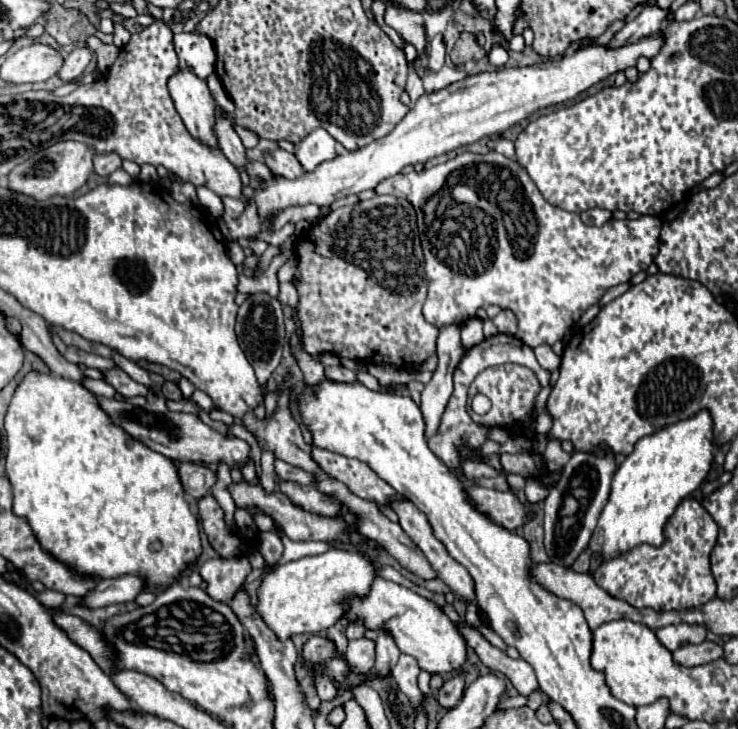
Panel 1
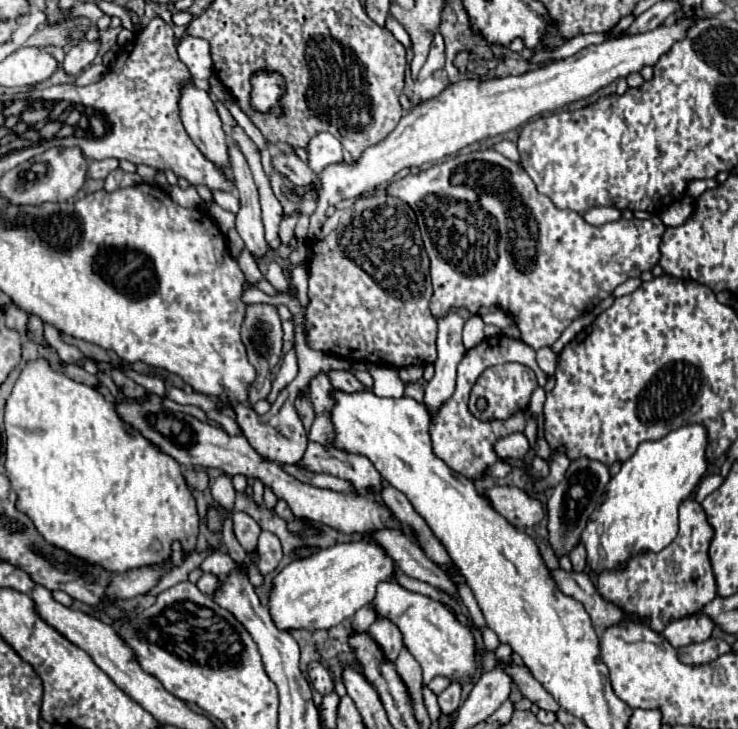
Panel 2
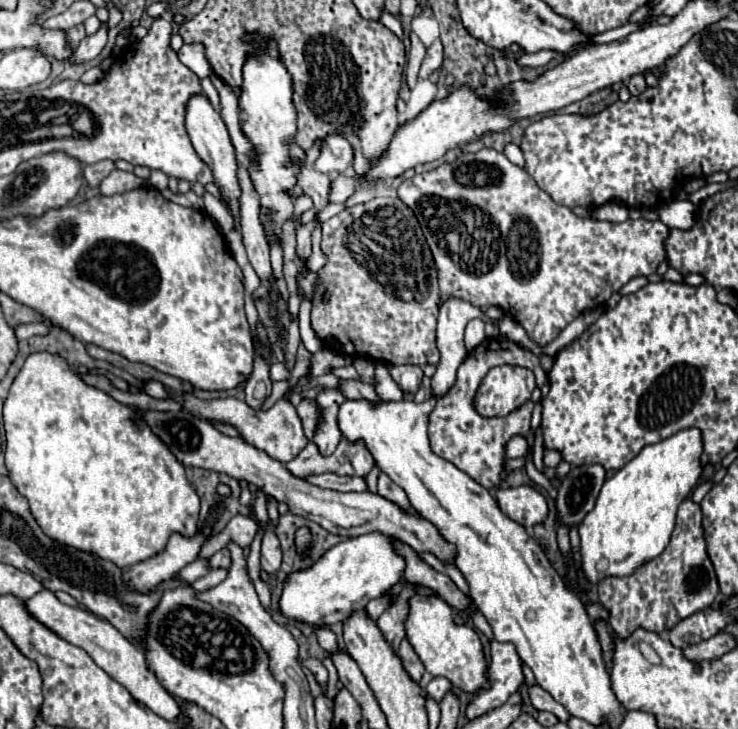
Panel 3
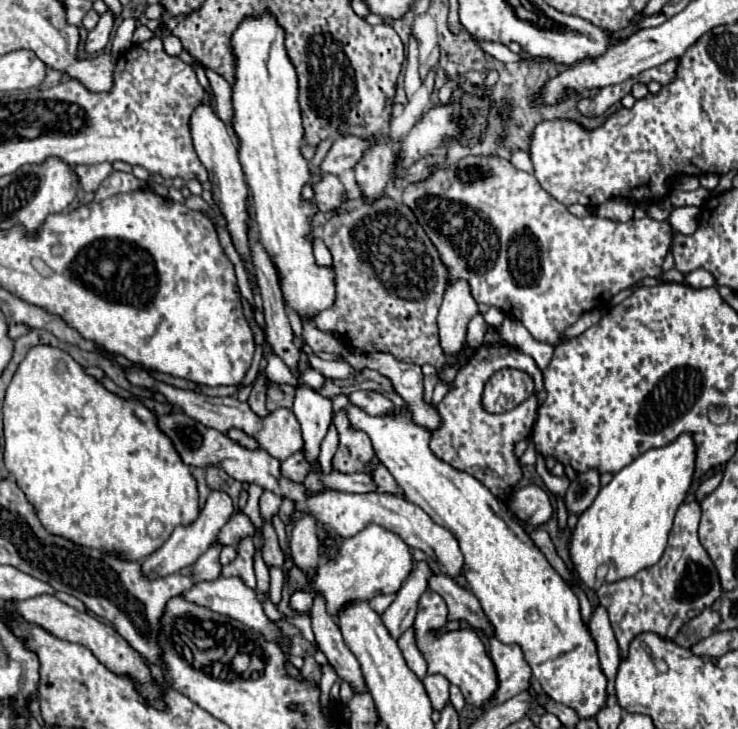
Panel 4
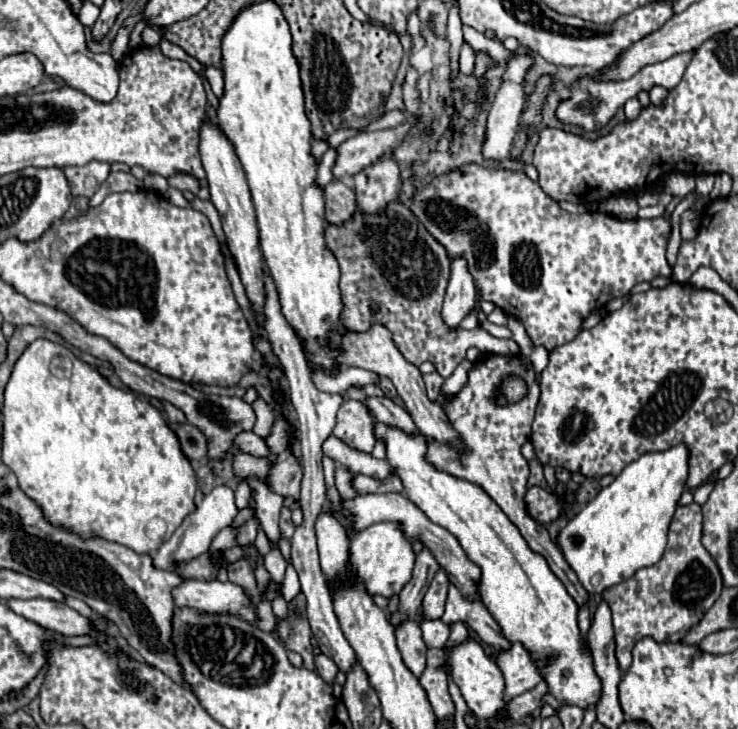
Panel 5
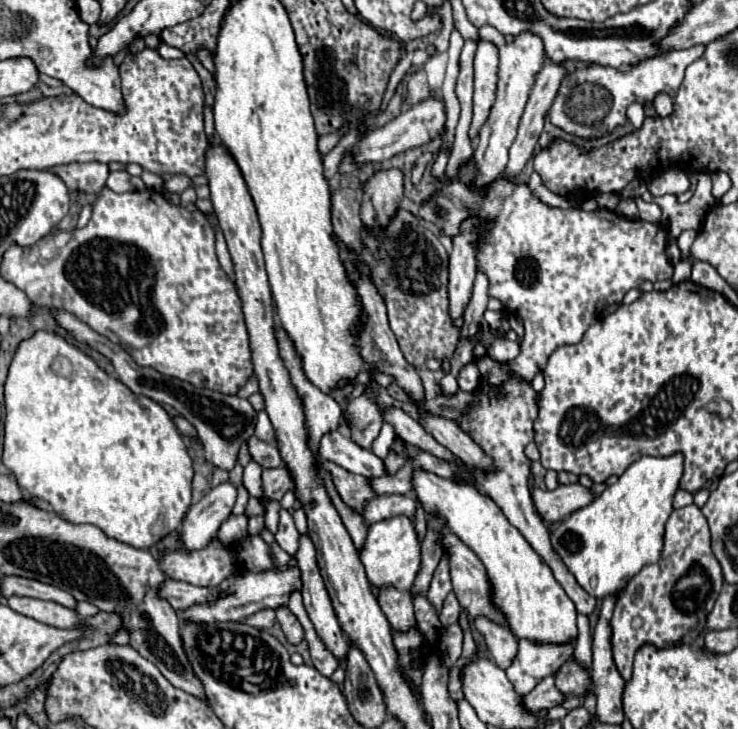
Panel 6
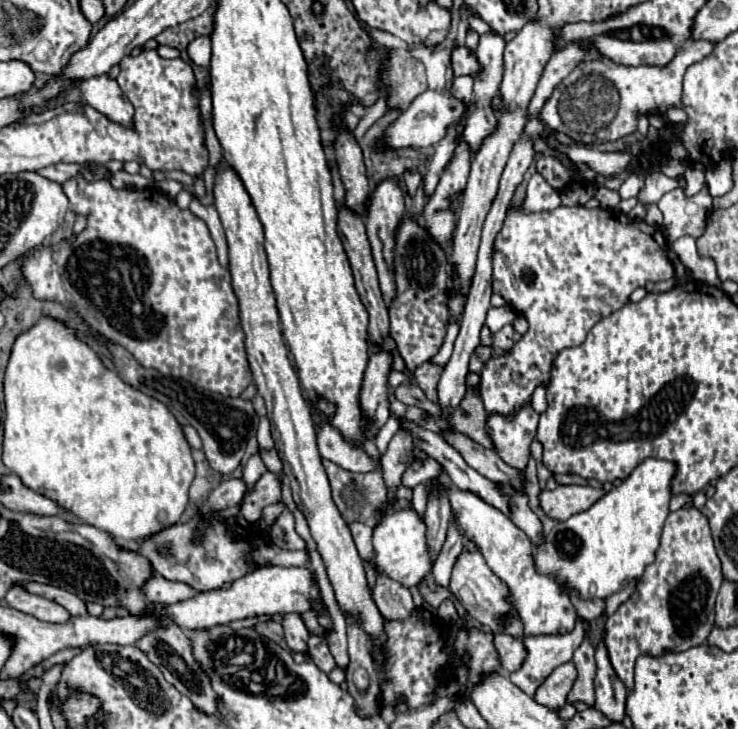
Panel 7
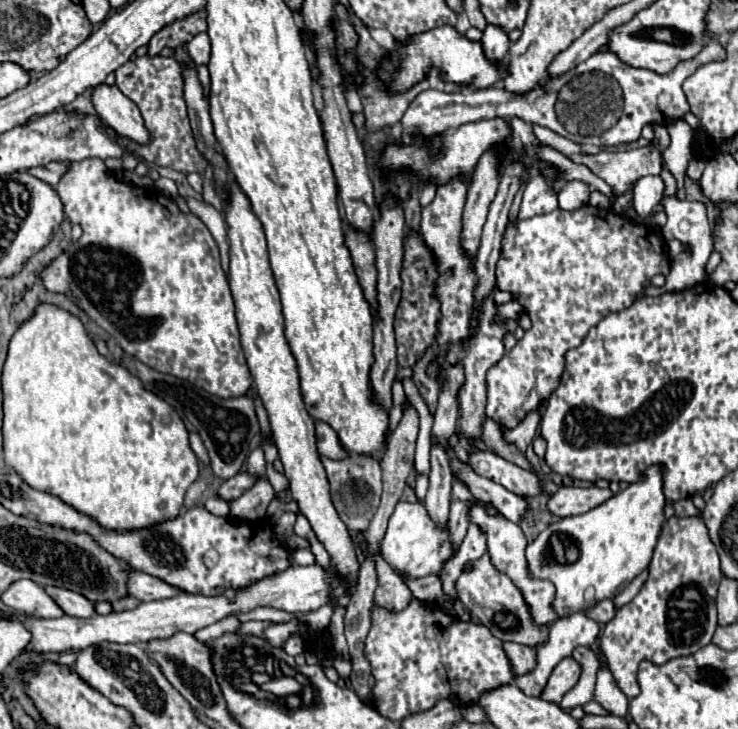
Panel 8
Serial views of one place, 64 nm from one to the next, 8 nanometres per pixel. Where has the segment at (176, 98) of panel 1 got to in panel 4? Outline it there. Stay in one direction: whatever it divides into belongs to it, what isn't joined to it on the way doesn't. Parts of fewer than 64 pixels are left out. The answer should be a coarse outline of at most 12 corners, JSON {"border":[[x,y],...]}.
{"border":[[208,104],[190,134],[238,254],[248,260],[248,186],[236,138]]}

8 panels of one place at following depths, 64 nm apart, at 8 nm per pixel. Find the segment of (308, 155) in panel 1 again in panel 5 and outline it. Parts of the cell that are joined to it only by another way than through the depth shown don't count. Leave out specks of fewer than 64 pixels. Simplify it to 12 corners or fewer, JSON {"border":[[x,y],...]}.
{"border":[[416,118],[360,132],[336,148],[332,174],[352,174],[390,154]]}

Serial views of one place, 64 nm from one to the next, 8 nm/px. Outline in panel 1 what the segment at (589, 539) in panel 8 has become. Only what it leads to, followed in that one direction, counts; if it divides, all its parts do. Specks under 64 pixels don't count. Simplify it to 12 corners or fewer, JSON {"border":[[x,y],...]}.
{"border":[[708,410],[640,438],[590,550],[662,546],[714,460]]}

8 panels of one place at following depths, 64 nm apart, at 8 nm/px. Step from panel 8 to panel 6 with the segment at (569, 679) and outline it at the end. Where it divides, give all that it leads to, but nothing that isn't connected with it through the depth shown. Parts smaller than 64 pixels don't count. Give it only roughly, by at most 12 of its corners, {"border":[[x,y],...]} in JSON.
{"border":[[544,678],[530,694],[522,696],[526,710],[548,710],[564,696]]}

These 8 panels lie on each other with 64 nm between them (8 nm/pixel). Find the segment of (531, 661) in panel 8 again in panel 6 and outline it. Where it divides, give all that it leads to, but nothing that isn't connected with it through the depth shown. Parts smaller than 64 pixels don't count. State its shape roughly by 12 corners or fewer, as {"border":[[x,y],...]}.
{"border":[[474,618],[484,636],[490,658],[508,668],[518,650],[518,640],[508,628]]}

